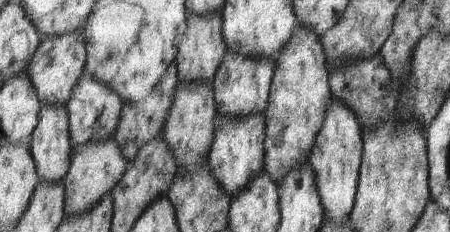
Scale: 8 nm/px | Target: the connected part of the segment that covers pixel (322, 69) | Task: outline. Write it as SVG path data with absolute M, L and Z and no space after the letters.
M300 24L276 58L276 72L270 89L268 112L265 113L264 171L277 182L279 190L291 170L301 170L303 164L310 161L317 136L325 124L327 106L333 97L327 56L320 36Z

